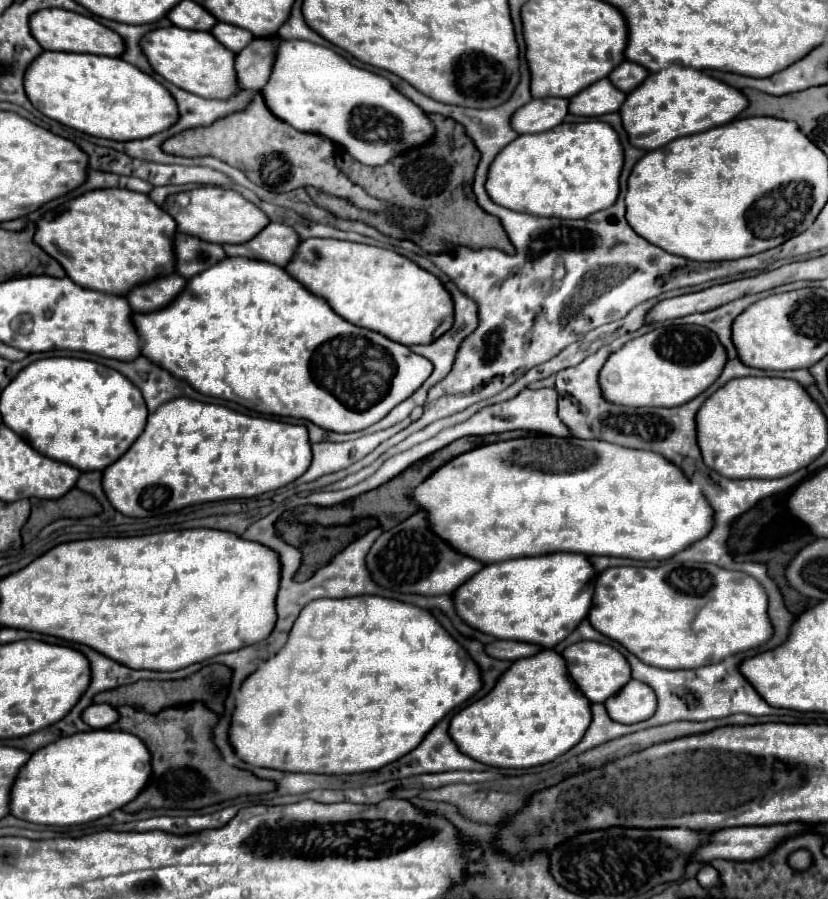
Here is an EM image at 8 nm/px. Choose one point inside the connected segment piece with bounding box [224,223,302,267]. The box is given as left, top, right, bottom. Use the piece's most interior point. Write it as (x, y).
(277, 244)

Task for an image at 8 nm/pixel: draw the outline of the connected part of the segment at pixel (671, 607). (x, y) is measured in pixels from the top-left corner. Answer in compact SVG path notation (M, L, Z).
M662 563L658 567L608 567L596 577L594 601L588 621L596 631L620 643L640 661L664 669L694 669L718 663L724 657L756 649L772 637L764 587L740 571L728 571L710 563Z

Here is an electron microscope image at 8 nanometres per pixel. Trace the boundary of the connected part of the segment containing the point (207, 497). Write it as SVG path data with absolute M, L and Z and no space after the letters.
M172 399L150 413L142 435L110 467L104 469L102 487L116 511L128 517L152 517L178 511L198 503L250 499L276 491L298 479L310 467L312 451L304 425L288 425L236 413L222 405L200 403L194 399Z

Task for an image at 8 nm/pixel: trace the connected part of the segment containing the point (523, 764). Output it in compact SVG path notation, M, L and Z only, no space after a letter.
M542 649L532 657L514 661L500 675L500 679L496 681L496 685L488 695L458 711L450 721L450 737L464 755L470 755L472 759L484 765L506 769L528 769L550 763L556 757L564 755L568 749L572 749L584 737L590 721L592 721L590 701L584 699L580 689L572 683L564 665L564 657L552 649Z

